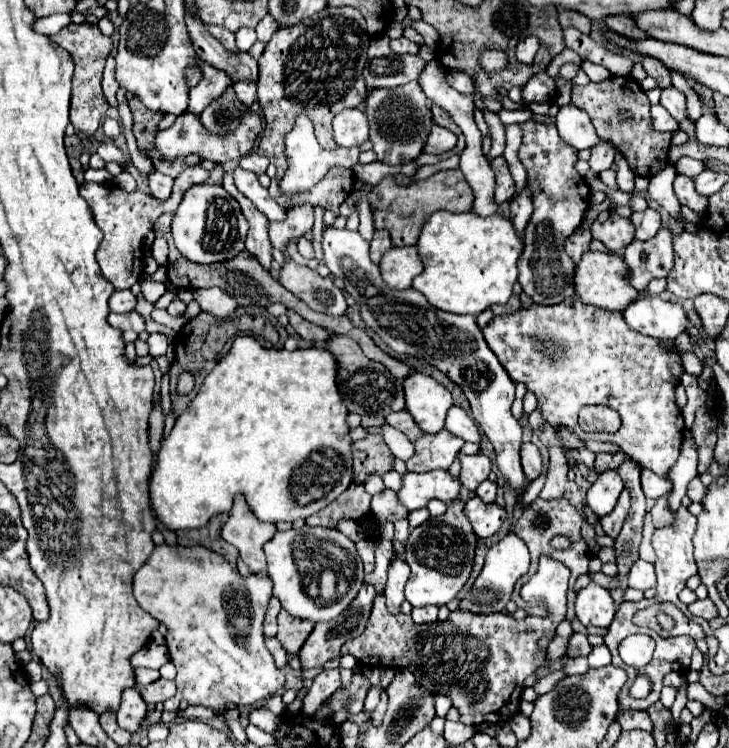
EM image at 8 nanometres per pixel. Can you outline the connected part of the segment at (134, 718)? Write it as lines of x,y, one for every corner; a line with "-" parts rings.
136,686
126,688
122,692
122,704
118,708
118,724
128,732
138,732
142,718
146,716
146,702
142,702
142,696

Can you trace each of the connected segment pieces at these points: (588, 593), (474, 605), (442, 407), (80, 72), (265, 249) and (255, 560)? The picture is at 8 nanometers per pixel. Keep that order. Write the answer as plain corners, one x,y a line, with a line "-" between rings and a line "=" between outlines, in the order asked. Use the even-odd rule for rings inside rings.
588,584
578,590
574,602
576,618
584,626
610,626
614,618
614,600
610,592
598,584
=
510,532
508,536
504,536
498,544
494,544
488,550
484,568
482,568
480,576
476,578
476,582
472,584
468,598
460,600
460,610
470,610
474,614
502,612
506,602
510,600
510,594
512,594
516,580
528,572
528,566
530,566
530,554
528,554
526,544
514,532
-
484,596
492,596
492,598
484,598
=
412,372
404,378
404,400
414,422
424,432
438,432
444,428
446,410
452,406
452,394
432,376
=
68,24
66,28
62,28
56,36
52,36
52,40
66,48
76,64
74,70
74,78
72,78
72,102
70,102
70,122
76,128
76,134
84,134
84,136
92,136
98,126
100,120
106,116
108,110
108,102
102,94
102,70
104,70
104,62
106,56
112,50
112,40
108,36
102,36
100,28
96,24
=
224,174
224,190
234,196
242,208
242,214
246,216
250,230
246,236
246,250
264,266
264,270
270,270
272,264
272,246
268,240
268,218
256,210
256,206
234,186
232,174
=
242,498
234,500
234,508
230,512
228,522
222,526
222,538
236,546
242,562
248,566
252,574
266,574
266,558
262,546
274,538
276,524
258,522
254,514
250,514
246,502

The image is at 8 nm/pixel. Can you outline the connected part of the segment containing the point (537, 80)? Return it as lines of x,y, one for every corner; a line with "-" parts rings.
538,72
534,74
522,88
522,96
528,102
538,102
538,104
550,104
556,100
558,88
556,88
556,78
552,78
548,72

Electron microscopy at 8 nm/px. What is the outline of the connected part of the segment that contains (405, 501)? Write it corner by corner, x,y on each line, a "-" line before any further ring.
446,470
430,472
406,472
402,474
402,488
398,490
398,500
406,510
418,510
428,504
430,498
442,502
452,502
460,498
462,484
458,478
452,478

